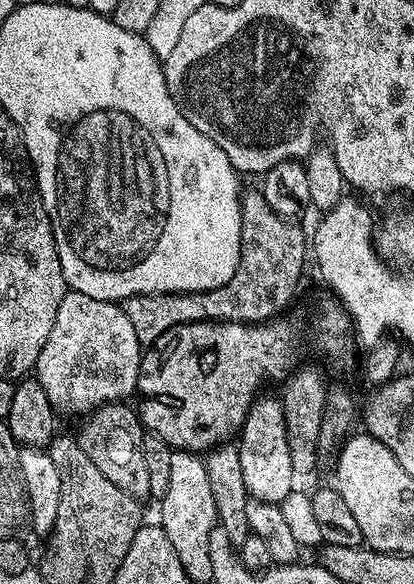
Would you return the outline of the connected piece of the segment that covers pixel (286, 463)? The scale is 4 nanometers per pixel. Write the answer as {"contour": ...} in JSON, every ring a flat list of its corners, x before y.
{"contour":[[255,398,245,421,242,423,240,438,237,440,240,466,244,473,244,485,251,500,259,503,281,505,284,497,295,490,296,474,288,445,288,429,285,427,285,411,281,398]]}

